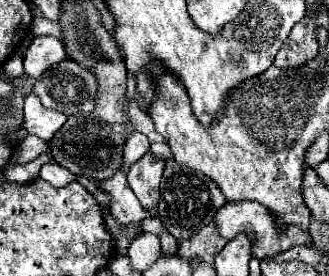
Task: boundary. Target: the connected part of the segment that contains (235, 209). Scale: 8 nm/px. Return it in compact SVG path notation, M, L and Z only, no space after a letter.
M227 202L225 206L221 206L215 216L215 230L221 238L225 238L227 242L231 242L233 238L237 238L239 234L245 234L251 240L251 256L253 258L271 258L279 252L285 252L289 248L293 248L295 244L307 244L311 242L311 236L303 236L303 232L299 232L299 228L287 228L287 232L283 232L283 236L275 236L275 228L271 228L271 216L267 216L267 210L255 202Z

